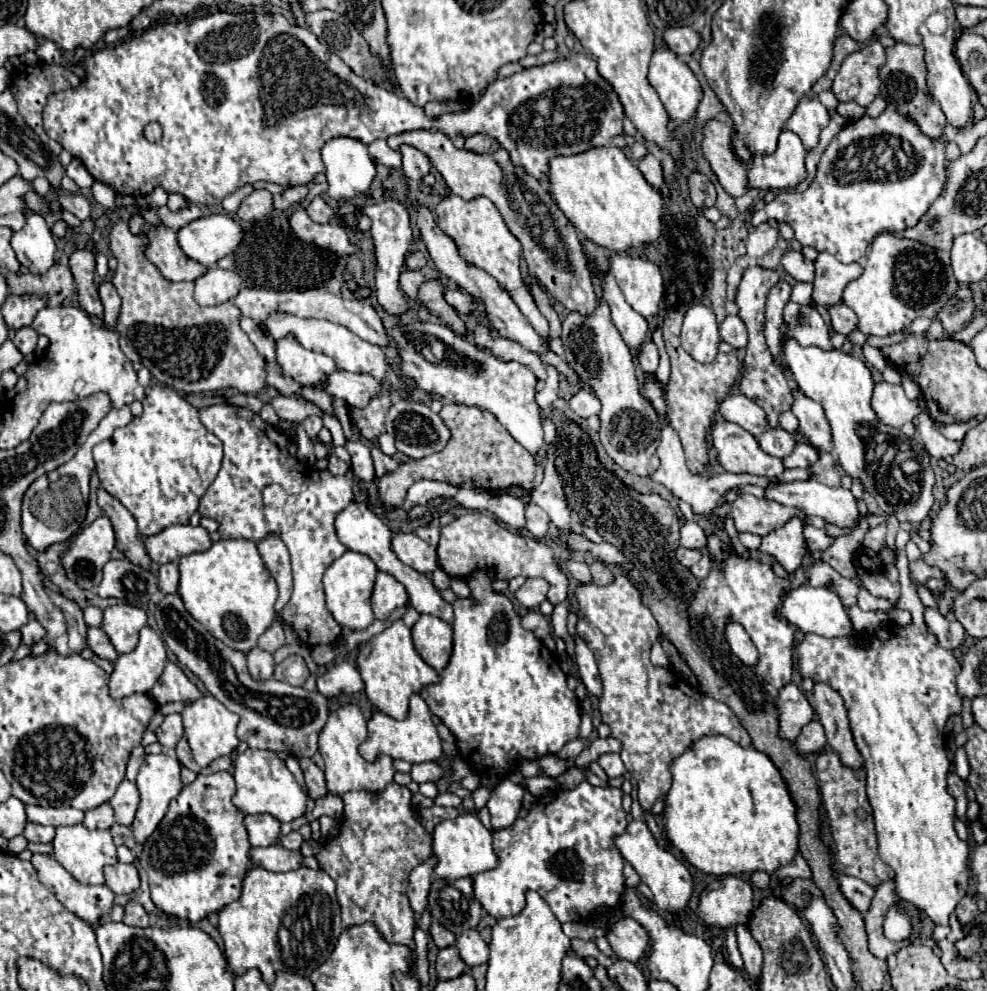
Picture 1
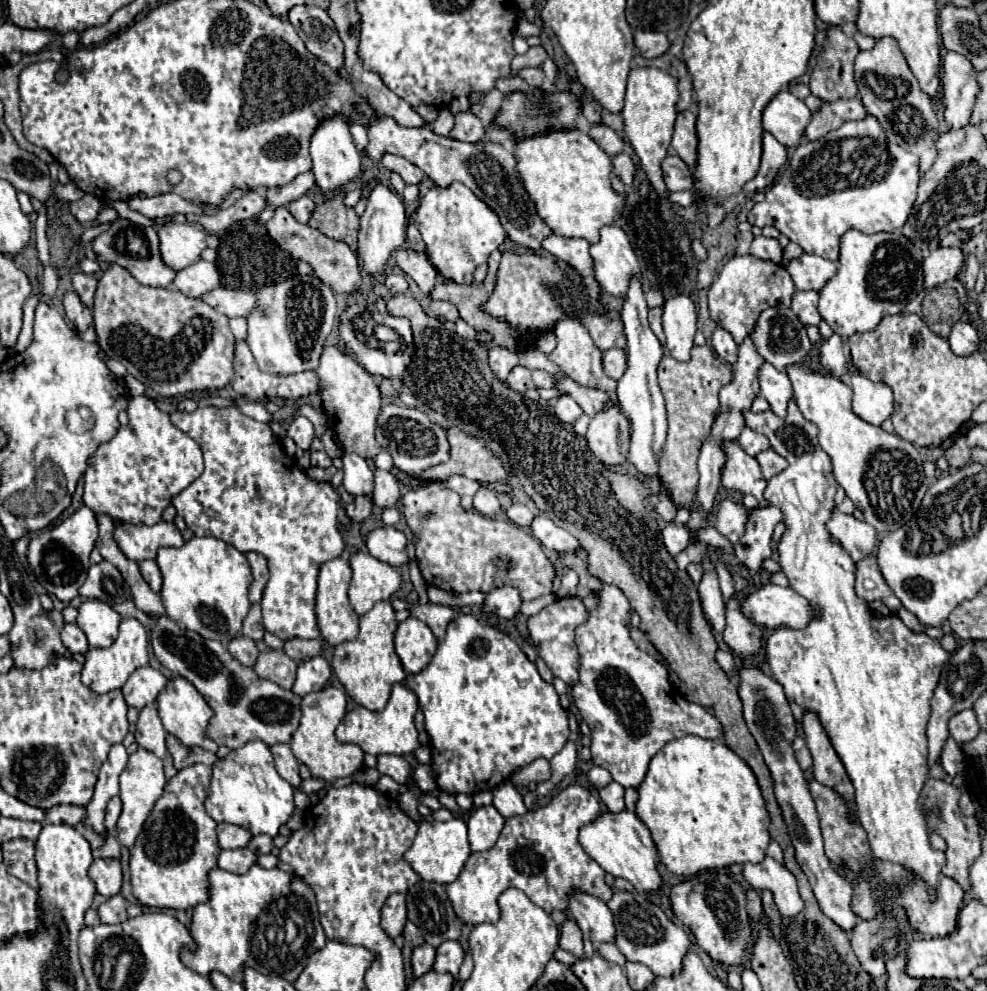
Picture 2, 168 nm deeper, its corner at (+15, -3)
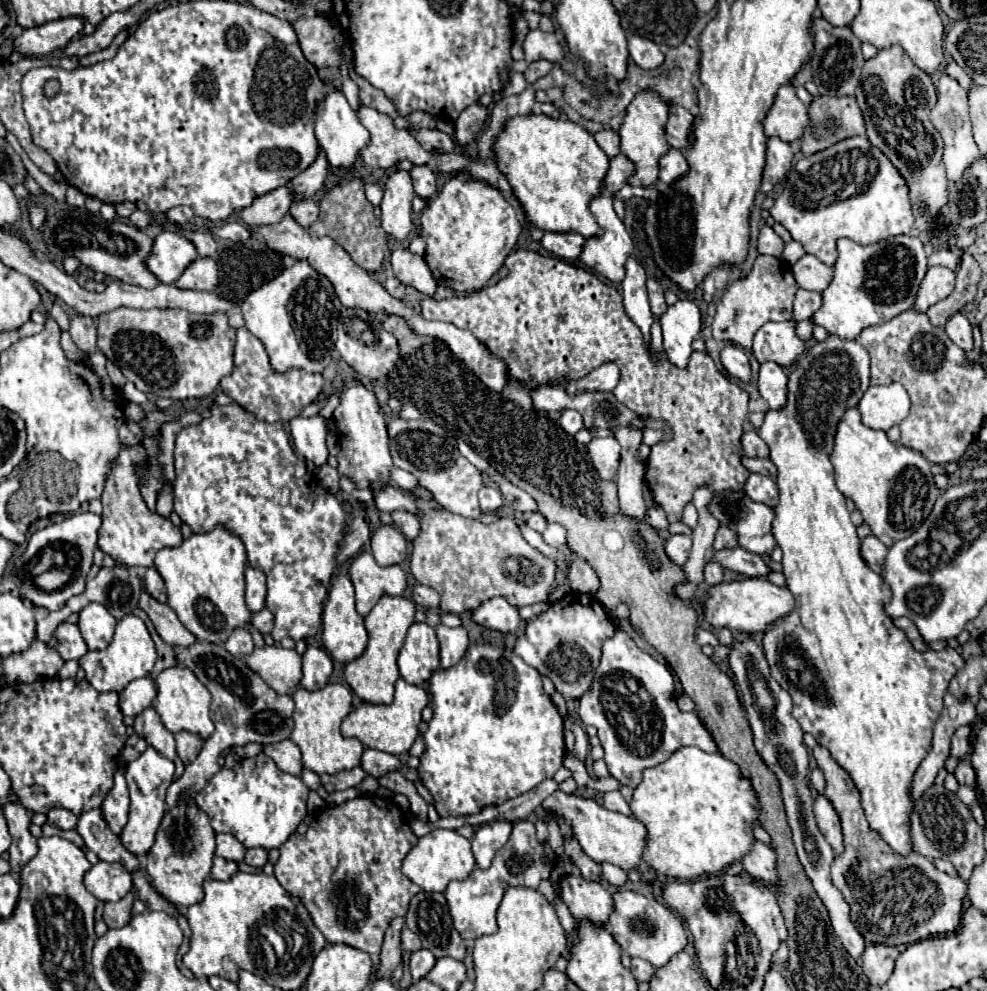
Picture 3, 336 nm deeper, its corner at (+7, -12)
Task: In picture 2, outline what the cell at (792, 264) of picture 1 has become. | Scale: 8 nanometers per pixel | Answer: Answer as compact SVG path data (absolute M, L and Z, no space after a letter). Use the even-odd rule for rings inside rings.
M756 235L752 239L750 253L760 257L760 259L774 261L774 263L782 261L782 247L780 247L778 239L772 239L772 237L766 237L766 235Z

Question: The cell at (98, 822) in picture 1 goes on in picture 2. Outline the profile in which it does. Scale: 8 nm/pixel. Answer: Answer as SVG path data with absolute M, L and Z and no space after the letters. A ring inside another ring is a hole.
M54 805L46 811L44 823L66 823L76 825L84 821L84 807L78 805Z

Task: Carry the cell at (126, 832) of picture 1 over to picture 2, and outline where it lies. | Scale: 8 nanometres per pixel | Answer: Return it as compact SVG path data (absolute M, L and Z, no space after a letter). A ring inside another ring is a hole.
M78 823L78 825L76 825L76 831L90 843L92 849L98 849L98 847L104 843L104 839L106 839L106 837L102 837L102 835L96 835L94 831L88 831L88 827L84 827L84 823Z

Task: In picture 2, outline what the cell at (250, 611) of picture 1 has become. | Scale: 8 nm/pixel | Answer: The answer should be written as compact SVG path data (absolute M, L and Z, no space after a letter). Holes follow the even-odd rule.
M192 537L182 547L162 547L158 549L156 563L162 571L162 601L166 607L166 615L176 621L184 629L192 629L204 639L216 639L220 643L228 643L240 633L242 621L248 615L248 559L234 545L224 543L216 537Z

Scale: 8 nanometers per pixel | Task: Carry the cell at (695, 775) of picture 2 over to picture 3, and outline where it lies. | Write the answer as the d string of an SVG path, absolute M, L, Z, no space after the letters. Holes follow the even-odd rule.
M696 746L680 748L666 762L644 770L630 808L648 828L644 860L656 872L680 880L718 874L740 862L752 850L752 830L760 814L752 784L740 768L720 752L708 754Z

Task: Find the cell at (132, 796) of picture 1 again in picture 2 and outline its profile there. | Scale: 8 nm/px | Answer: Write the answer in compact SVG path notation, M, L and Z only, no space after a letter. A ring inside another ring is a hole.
M112 797L108 801L108 807L106 807L106 829L110 835L116 835L116 821L120 817L120 811L122 811L122 803L120 803L120 797Z

